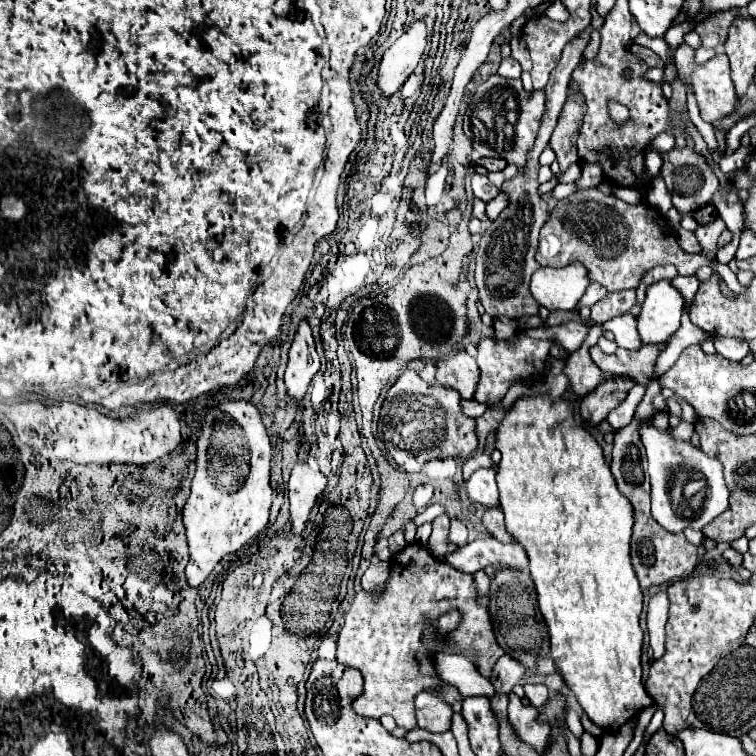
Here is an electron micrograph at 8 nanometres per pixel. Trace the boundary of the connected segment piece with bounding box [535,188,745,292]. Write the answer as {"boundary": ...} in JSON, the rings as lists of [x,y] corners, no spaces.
{"boundary":[[[597,188],[579,190],[573,196],[559,200],[551,210],[549,220],[543,224],[539,234],[539,250],[537,262],[541,266],[561,268],[579,260],[587,272],[591,282],[599,282],[609,292],[617,292],[621,288],[635,288],[643,276],[643,272],[673,264],[679,276],[693,276],[699,266],[711,266],[725,280],[727,288],[733,292],[743,292],[735,278],[735,272],[717,260],[709,260],[701,254],[685,252],[677,240],[673,228],[667,224],[667,218],[661,212],[653,212],[649,204],[627,204],[617,196],[605,196]]]}

